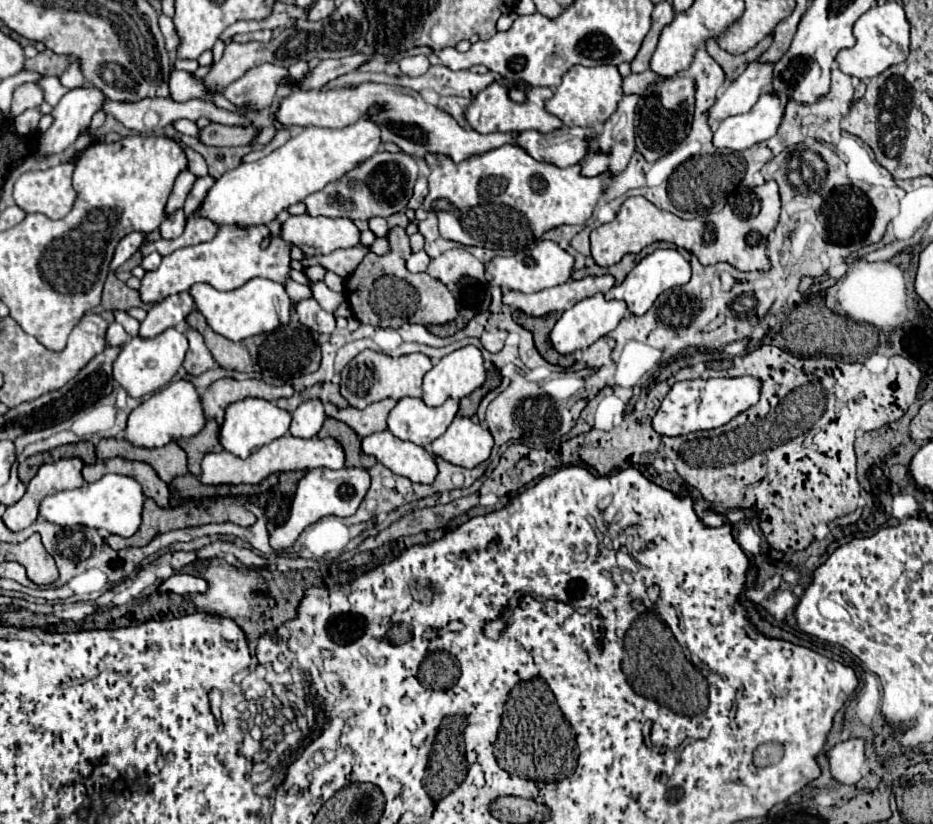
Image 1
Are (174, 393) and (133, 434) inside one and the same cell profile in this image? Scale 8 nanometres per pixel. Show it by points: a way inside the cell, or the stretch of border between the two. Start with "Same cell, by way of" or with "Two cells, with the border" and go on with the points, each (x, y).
Same cell, by way of (159, 418)

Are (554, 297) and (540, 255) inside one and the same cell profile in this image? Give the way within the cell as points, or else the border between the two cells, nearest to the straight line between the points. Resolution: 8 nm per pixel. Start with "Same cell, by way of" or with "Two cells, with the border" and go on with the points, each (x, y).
Two cells, with the border (503, 289), (508, 288), (509, 290), (521, 291), (522, 293), (530, 294), (542, 291), (542, 289), (563, 285), (568, 281)

